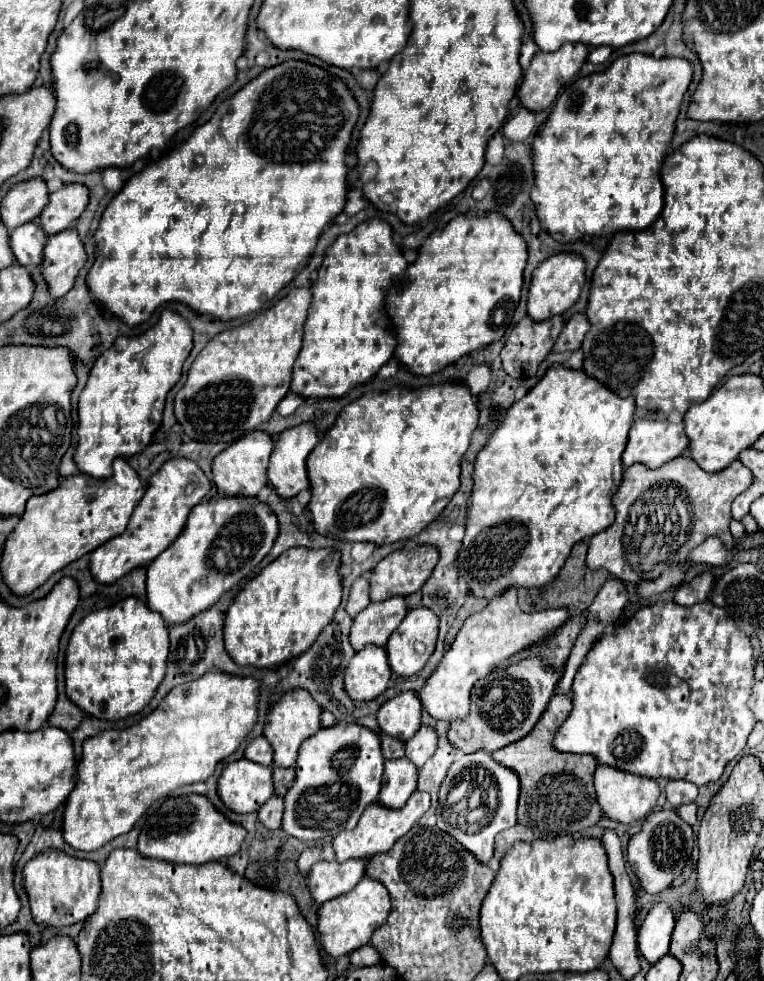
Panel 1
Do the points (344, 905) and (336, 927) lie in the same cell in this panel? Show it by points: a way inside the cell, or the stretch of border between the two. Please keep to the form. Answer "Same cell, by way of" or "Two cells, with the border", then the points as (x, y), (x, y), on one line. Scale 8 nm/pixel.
Same cell, by way of (349, 925)

